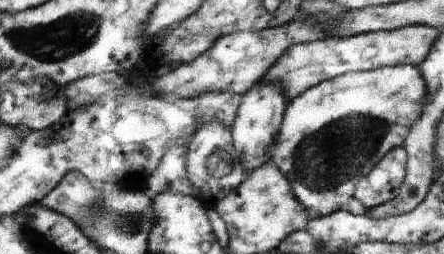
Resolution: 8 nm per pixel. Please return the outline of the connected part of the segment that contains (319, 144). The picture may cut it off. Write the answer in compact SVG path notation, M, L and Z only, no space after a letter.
M395 65L375 70L347 72L335 79L308 88L303 95L288 101L283 126L270 160L291 182L293 194L311 218L321 218L340 211L355 196L360 180L371 174L380 160L395 148L403 147L411 128L428 102L428 85L420 67Z

